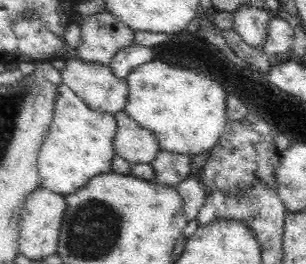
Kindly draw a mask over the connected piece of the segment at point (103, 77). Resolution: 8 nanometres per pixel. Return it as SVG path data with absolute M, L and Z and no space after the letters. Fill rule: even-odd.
M76 54L71 58L65 58L64 69L60 70L59 74L62 75L62 85L70 87L89 108L107 112L108 115L123 111L128 95L125 80L118 79L108 65L82 61L80 56Z

